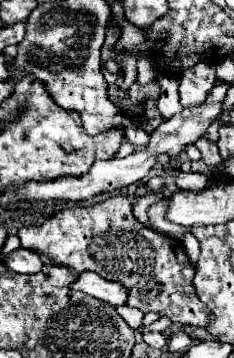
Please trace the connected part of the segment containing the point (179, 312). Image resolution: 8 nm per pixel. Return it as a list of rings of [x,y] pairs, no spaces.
[[[112,196],[90,208],[68,206],[50,216],[42,226],[18,230],[18,238],[24,248],[36,250],[76,274],[92,270],[106,280],[124,284],[128,288],[128,306],[144,314],[160,312],[176,324],[204,328],[210,310],[200,302],[192,286],[194,266],[190,266],[178,242],[136,222],[132,216],[134,204],[134,196]]]

